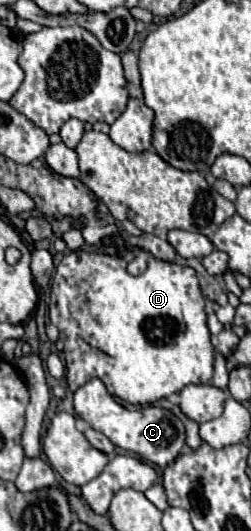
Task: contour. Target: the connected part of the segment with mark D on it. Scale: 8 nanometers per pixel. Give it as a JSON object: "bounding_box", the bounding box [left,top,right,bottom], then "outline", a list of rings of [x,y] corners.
{"bounding_box":[49,250,213,404],"outline":[[[75,250],[65,254],[55,270],[55,278],[51,280],[49,318],[51,324],[59,328],[59,338],[65,344],[65,382],[69,392],[75,392],[91,378],[101,378],[111,395],[129,404],[151,404],[181,392],[189,384],[207,384],[213,376],[213,344],[203,310],[205,298],[199,290],[195,270],[147,254],[147,270],[139,276],[131,276],[127,264],[133,258],[133,252],[125,252],[125,256],[117,258]]]}

